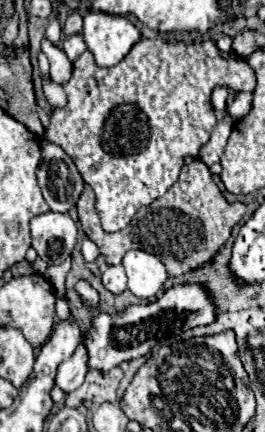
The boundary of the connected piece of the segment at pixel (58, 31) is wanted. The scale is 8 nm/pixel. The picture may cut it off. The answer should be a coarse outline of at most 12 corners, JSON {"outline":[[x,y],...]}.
{"outline":[[58,17],[50,21],[46,29],[48,37],[54,45],[60,43],[62,27]]}

